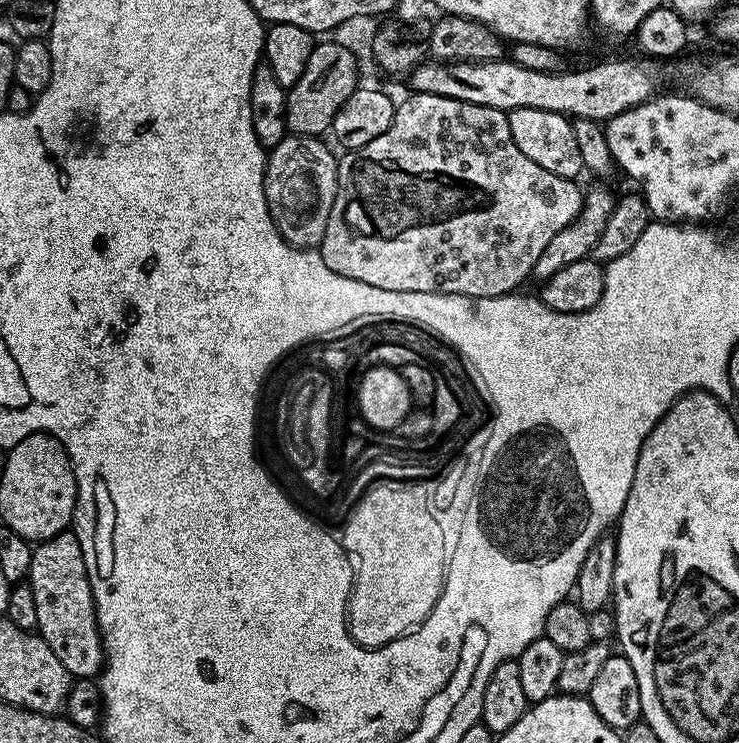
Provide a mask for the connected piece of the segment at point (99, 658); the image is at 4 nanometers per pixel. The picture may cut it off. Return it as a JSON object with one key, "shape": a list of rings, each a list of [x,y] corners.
{"shape":[[[65,530],[59,532],[54,538],[39,541],[32,548],[26,583],[32,587],[34,607],[38,613],[35,631],[46,642],[46,646],[50,646],[50,650],[54,650],[58,662],[62,662],[62,666],[66,666],[69,676],[73,678],[99,677],[106,663],[104,641],[100,638],[100,627],[96,621],[94,594],[92,593],[86,562],[82,554],[82,546],[78,542],[75,531]]]}

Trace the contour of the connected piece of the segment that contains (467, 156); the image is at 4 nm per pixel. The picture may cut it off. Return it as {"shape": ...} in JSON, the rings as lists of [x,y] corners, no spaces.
{"shape":[[[412,92],[409,97],[409,100],[399,101],[396,117],[386,134],[378,134],[374,142],[366,142],[366,146],[345,151],[344,156],[339,157],[338,190],[334,206],[330,210],[330,222],[326,222],[324,237],[318,249],[320,257],[330,270],[334,270],[334,274],[342,274],[346,278],[354,278],[382,290],[449,292],[463,296],[507,296],[515,293],[519,289],[516,287],[532,276],[532,267],[538,262],[542,250],[546,250],[550,238],[554,238],[558,230],[578,218],[584,205],[582,188],[576,185],[575,179],[542,170],[538,162],[530,162],[530,158],[526,158],[526,154],[522,154],[518,146],[514,146],[514,134],[510,134],[508,113],[438,94]]]}

